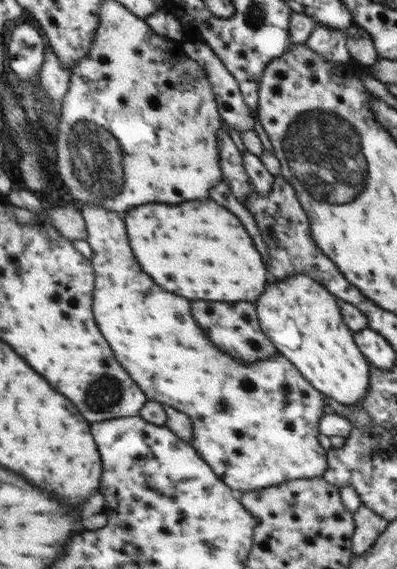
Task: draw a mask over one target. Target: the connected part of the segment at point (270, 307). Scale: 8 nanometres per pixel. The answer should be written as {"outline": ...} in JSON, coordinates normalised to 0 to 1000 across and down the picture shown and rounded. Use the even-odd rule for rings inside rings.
{"outline":[[[773,483],[720,487],[678,499],[678,515],[642,529],[668,589],[786,677],[864,712],[914,705],[935,670],[935,640],[904,613],[894,585],[866,564],[854,524]]]}

